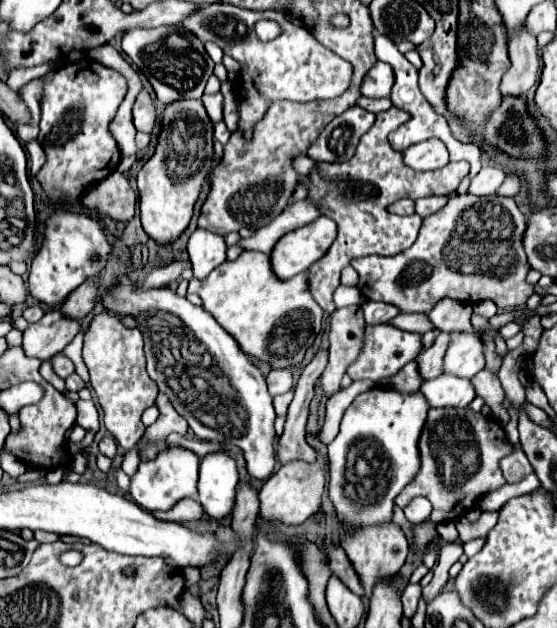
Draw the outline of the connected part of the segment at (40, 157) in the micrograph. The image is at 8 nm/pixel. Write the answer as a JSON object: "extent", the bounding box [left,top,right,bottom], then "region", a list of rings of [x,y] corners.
{"extent":[26,141,46,177],"region":[[[38,141],[28,143],[28,145],[26,145],[26,149],[28,149],[30,161],[32,161],[32,169],[30,169],[30,173],[36,177],[36,175],[38,175],[38,171],[42,169],[42,165],[46,163],[46,153],[44,153],[44,149],[40,147],[40,143],[38,143]]]}

